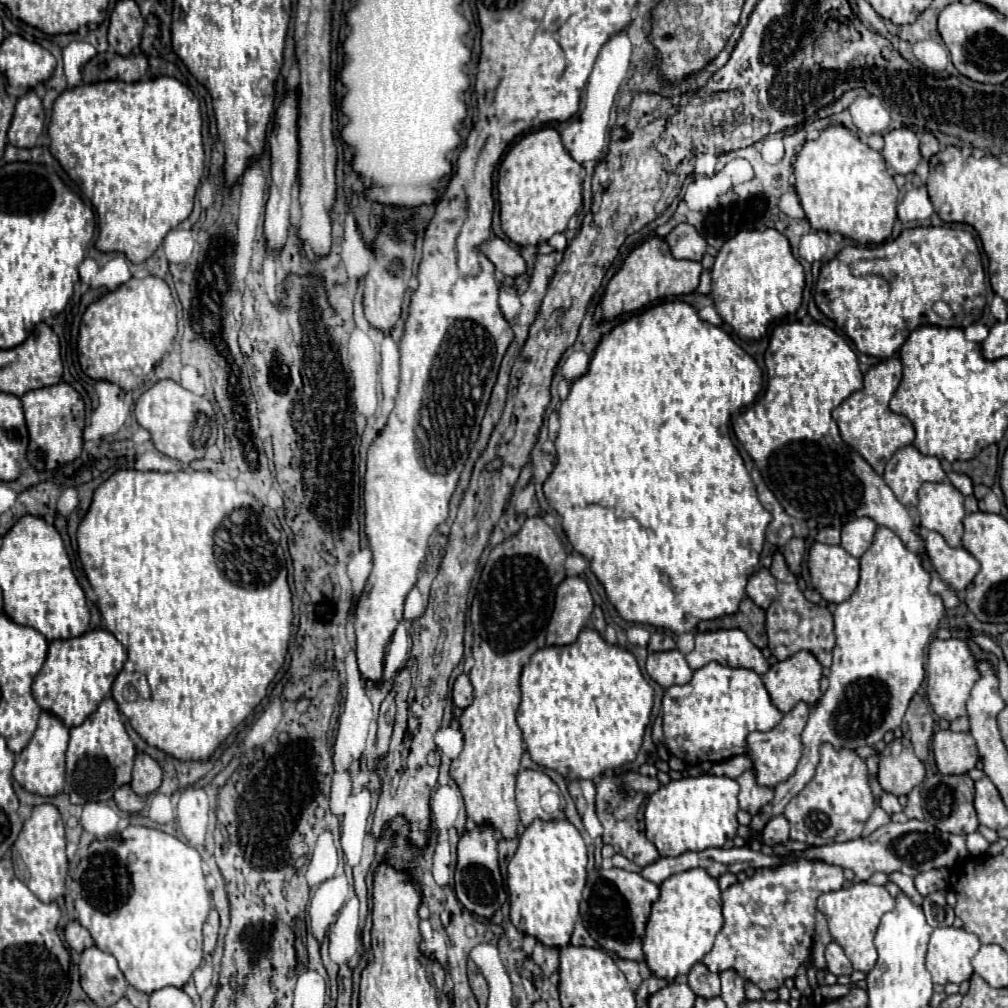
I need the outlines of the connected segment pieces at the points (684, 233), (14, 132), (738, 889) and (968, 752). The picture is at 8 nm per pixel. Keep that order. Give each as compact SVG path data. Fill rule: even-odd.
M679 224L673 228L673 232L665 238L669 244L669 250L673 258L677 260L695 260L701 262L707 242L691 228L689 224Z
M31 90L19 98L7 140L15 148L33 148L44 130L45 111L39 96Z
M799 860L783 864L777 870L757 870L745 882L729 886L721 894L725 924L703 964L711 972L735 970L743 980L757 984L763 992L781 988L785 978L795 980L799 968L807 966L813 954L817 898L829 890L839 890L843 882L843 870L839 866ZM753 912L763 916L763 920L767 916L771 928L759 926Z
M939 730L933 736L933 754L941 774L965 774L979 762L977 746L969 732Z

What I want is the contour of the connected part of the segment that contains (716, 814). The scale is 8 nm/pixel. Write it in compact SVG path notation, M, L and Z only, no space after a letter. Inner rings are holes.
M703 774L661 786L645 806L645 832L661 858L723 846L737 834L739 784L727 776Z

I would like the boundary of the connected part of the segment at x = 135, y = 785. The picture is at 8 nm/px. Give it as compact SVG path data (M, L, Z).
M141 754L135 758L135 768L132 771L131 788L139 796L147 796L159 790L161 786L161 768L159 764L149 758L147 754Z

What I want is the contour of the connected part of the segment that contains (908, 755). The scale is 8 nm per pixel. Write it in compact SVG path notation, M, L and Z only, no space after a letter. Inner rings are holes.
M907 738L893 740L879 754L879 784L893 796L909 794L925 778L923 762L913 754Z

